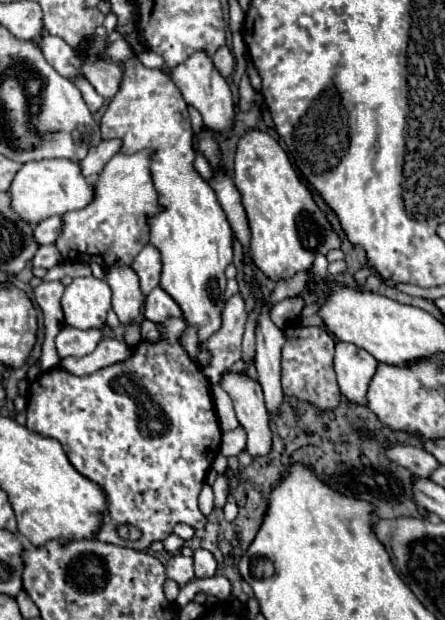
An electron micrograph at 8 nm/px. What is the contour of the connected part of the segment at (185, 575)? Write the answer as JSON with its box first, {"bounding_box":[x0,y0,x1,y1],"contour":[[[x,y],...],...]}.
{"bounding_box":[166,554,194,586],"contour":[[[176,554],[168,560],[166,566],[166,576],[176,580],[180,586],[184,586],[186,582],[190,582],[194,578],[194,560],[182,554]]]}

